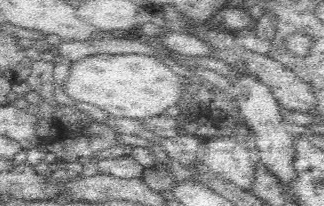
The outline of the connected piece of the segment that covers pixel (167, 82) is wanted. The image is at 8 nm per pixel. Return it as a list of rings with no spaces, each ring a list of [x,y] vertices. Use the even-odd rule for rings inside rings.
[[[90,54],[70,63],[69,72],[63,80],[63,90],[73,102],[94,104],[100,110],[108,112],[114,118],[134,118],[144,120],[156,114],[162,114],[166,108],[176,105],[182,84],[188,76],[180,76],[164,66],[158,58],[146,54],[116,54],[122,56],[122,62],[132,64],[114,64],[114,56]]]

